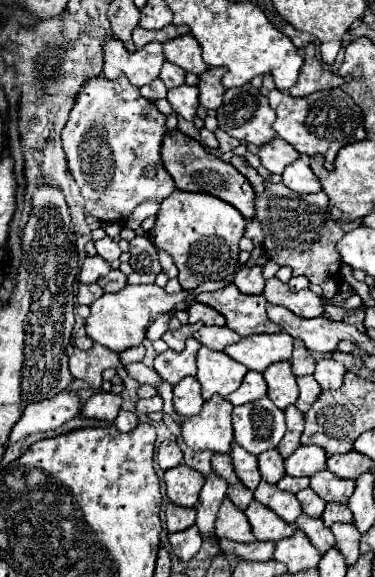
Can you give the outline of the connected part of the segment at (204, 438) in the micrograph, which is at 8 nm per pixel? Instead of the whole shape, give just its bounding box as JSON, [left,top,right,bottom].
[158,384,234,452]

